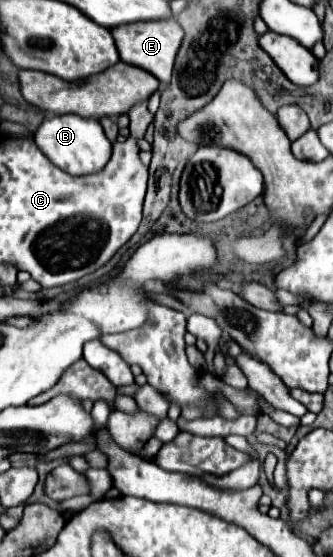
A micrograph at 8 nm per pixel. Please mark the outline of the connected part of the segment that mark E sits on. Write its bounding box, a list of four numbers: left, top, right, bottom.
[111,19,183,85]

